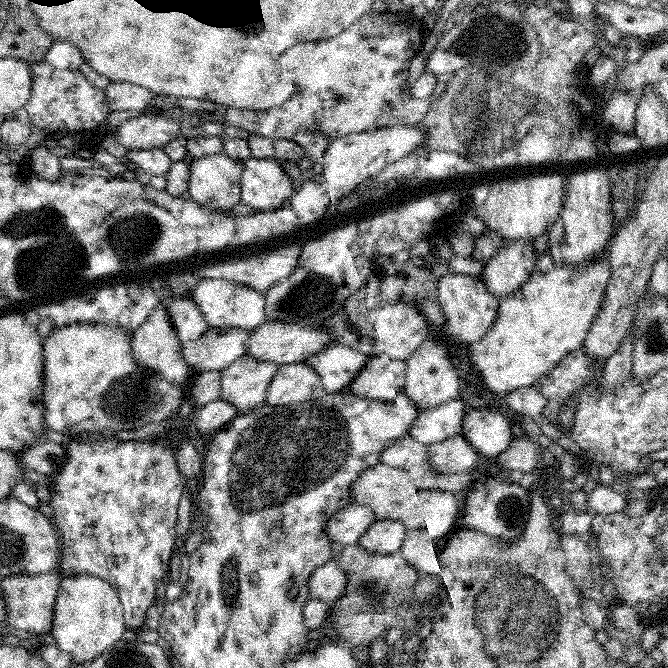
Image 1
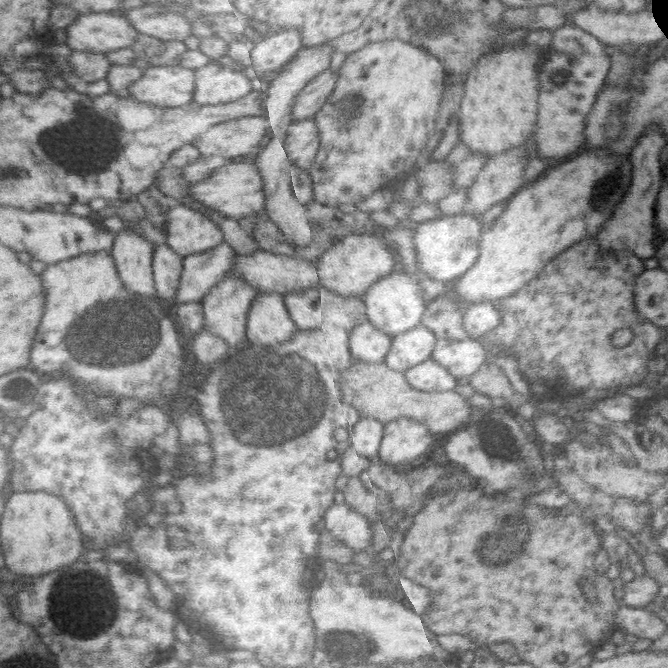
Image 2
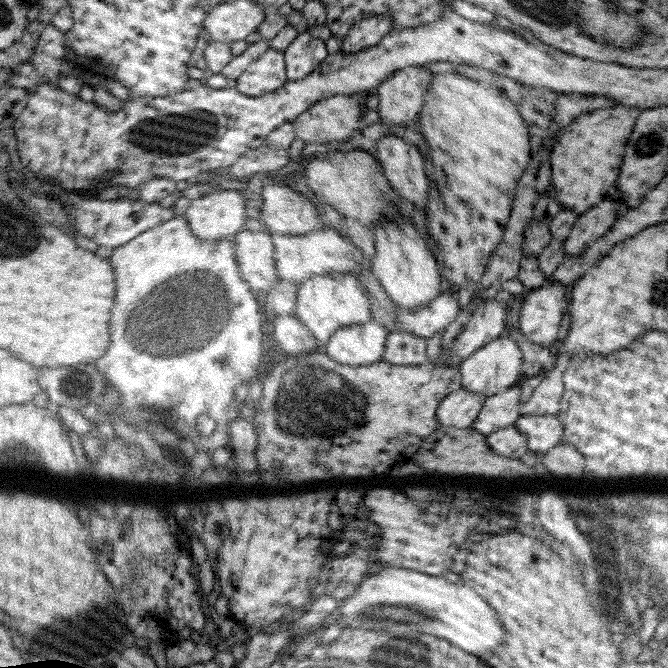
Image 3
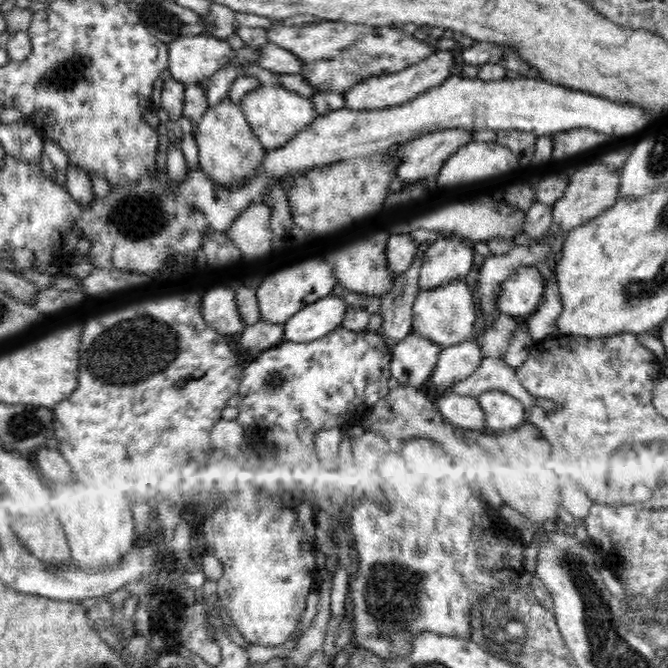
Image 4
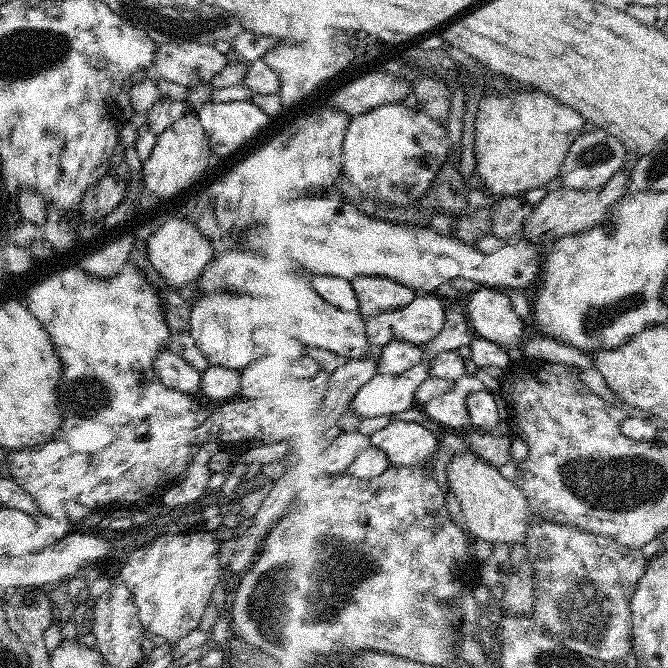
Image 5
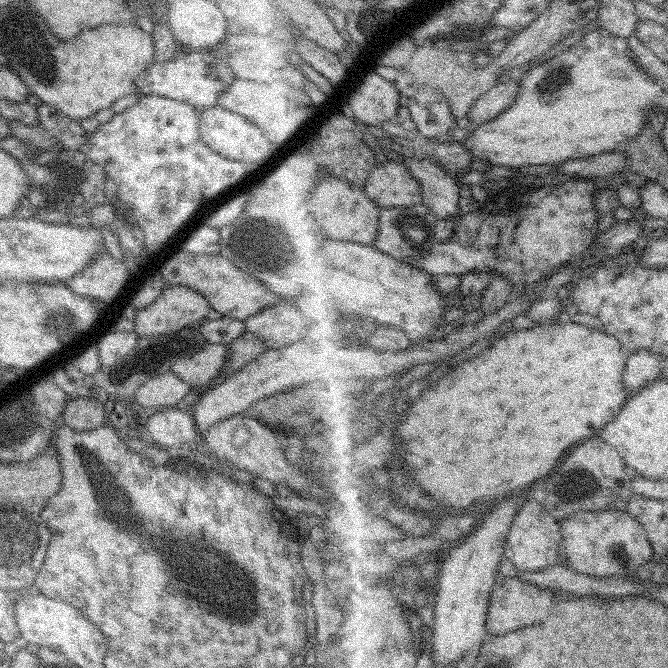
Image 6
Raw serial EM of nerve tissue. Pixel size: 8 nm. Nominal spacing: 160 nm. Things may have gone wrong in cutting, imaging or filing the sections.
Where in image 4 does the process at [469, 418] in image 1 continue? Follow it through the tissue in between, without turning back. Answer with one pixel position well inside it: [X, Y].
[502, 411]

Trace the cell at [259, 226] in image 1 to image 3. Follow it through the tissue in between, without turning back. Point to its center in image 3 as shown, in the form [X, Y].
[329, 120]

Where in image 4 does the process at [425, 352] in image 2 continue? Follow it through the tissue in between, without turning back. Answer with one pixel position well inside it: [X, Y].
[458, 361]

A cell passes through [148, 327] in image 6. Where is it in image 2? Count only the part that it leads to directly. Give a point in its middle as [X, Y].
[301, 225]

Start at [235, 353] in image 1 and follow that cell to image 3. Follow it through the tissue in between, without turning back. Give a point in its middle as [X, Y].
[294, 256]

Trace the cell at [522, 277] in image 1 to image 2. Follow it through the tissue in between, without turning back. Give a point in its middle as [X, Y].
[502, 177]

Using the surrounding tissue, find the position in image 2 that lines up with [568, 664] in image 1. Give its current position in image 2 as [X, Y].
[558, 571]

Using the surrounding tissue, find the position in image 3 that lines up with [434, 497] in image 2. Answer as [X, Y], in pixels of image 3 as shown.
[489, 521]

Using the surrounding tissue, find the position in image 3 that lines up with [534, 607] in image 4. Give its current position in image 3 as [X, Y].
[544, 560]

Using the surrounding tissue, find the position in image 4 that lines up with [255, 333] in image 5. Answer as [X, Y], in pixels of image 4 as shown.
[318, 276]

